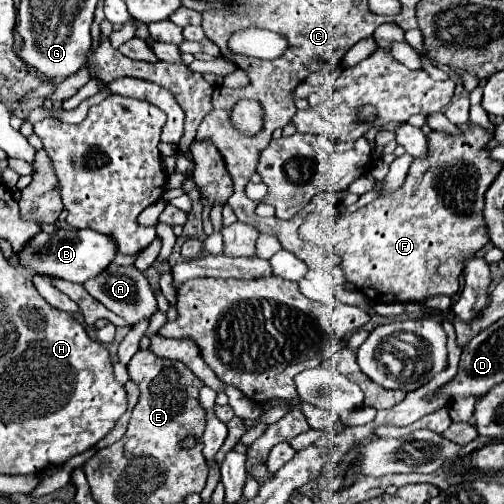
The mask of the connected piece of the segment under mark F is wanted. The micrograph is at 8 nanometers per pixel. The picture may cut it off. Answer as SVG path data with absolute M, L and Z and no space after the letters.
M467 123L465 133L459 137L433 131L427 137L427 157L413 161L405 183L397 191L385 193L373 203L339 219L341 239L335 245L335 251L343 259L341 269L345 279L371 303L421 303L435 295L453 297L459 291L459 275L463 269L461 261L467 255L475 255L489 241L487 227L483 223L483 195L501 171L501 163L491 161L489 153L483 151L491 137L493 135L487 135L481 127L471 127L471 123Z

